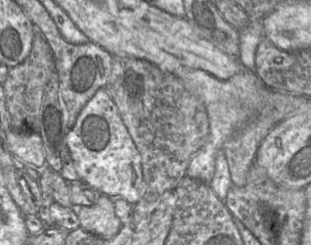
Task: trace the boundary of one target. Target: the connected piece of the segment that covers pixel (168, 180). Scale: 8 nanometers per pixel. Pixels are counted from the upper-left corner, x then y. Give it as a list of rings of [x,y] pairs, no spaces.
[[[113,56],[111,74],[104,87],[116,104],[119,114],[141,157],[144,193],[133,205],[132,228],[139,224],[148,208],[166,191],[174,190],[183,178],[192,157],[204,146],[209,135],[209,119],[204,104],[192,95],[182,80],[161,70],[149,61]]]

